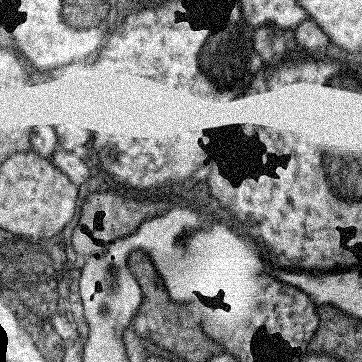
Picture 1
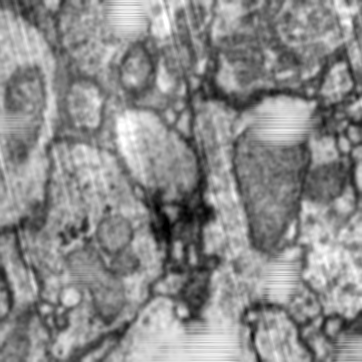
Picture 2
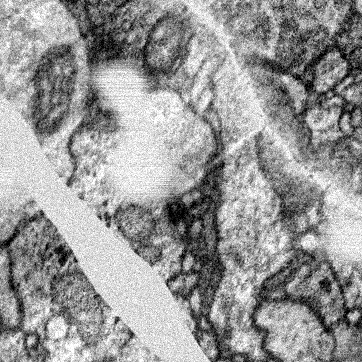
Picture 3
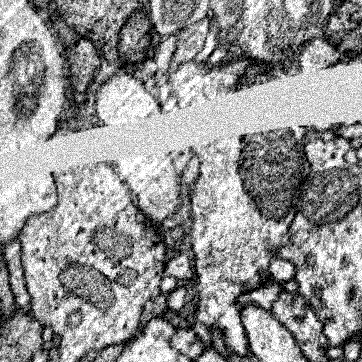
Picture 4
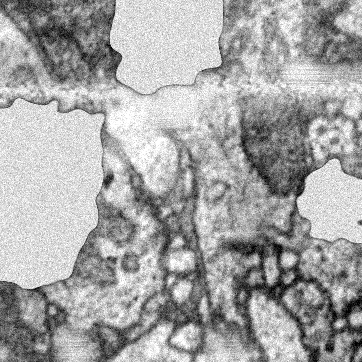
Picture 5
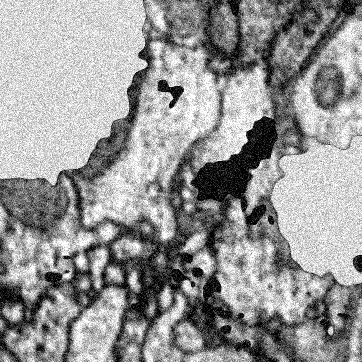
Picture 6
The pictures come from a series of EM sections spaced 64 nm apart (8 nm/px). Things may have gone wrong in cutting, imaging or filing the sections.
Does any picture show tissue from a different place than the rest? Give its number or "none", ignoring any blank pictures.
1

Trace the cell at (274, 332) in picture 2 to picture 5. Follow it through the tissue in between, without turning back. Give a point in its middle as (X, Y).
(280, 334)

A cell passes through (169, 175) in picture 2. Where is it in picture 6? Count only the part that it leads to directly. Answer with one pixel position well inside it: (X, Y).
(242, 125)

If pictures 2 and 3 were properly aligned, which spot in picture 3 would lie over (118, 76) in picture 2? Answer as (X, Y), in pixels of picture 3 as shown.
(143, 64)

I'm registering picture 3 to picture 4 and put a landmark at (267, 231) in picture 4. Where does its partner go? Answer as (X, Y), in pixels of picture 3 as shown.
(288, 206)

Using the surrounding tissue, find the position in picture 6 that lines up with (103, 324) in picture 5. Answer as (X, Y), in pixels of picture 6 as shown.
(267, 324)

